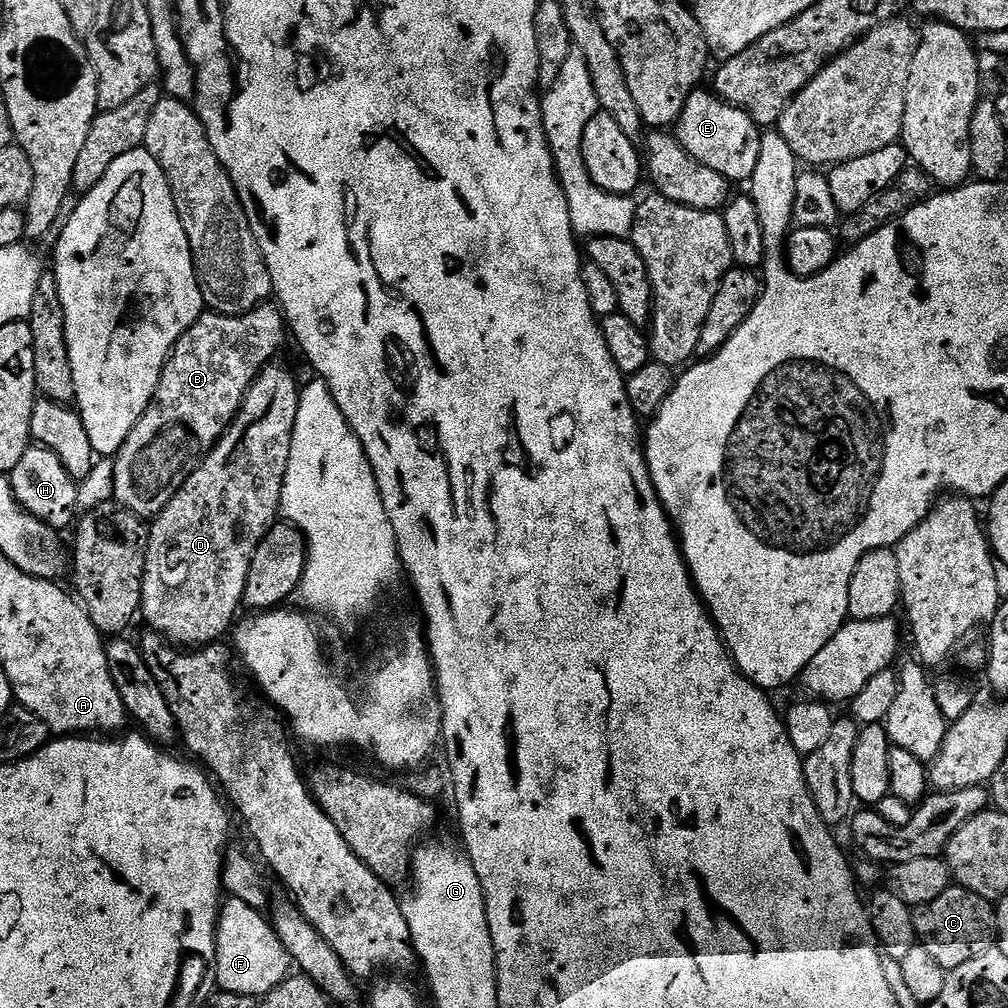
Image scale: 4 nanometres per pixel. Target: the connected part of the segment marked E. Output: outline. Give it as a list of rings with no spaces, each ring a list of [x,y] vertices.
[[[695,90],[689,93],[682,106],[682,112],[676,119],[674,135],[682,150],[686,150],[690,158],[698,158],[702,166],[718,170],[718,174],[722,174],[730,182],[751,181],[754,166],[758,166],[761,129],[752,121],[750,114],[727,104],[715,91]]]

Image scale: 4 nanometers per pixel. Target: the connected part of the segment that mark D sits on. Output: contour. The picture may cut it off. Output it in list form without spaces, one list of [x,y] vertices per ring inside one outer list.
[[[280,363],[264,367],[244,395],[236,419],[220,435],[220,441],[212,447],[208,457],[192,471],[190,478],[186,478],[178,494],[174,494],[168,505],[154,517],[148,529],[139,615],[142,620],[144,616],[151,631],[181,649],[195,650],[205,644],[215,644],[223,641],[227,632],[229,635],[233,631],[236,611],[241,611],[244,603],[246,574],[250,574],[254,550],[277,523],[301,390],[295,374]]]

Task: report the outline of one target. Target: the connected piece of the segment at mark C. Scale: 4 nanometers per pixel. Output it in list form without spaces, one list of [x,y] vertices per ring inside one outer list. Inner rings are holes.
[[[949,886],[934,902],[915,905],[912,925],[917,941],[938,961],[938,966],[951,970],[993,947],[998,936],[998,912],[993,901],[965,888]]]

